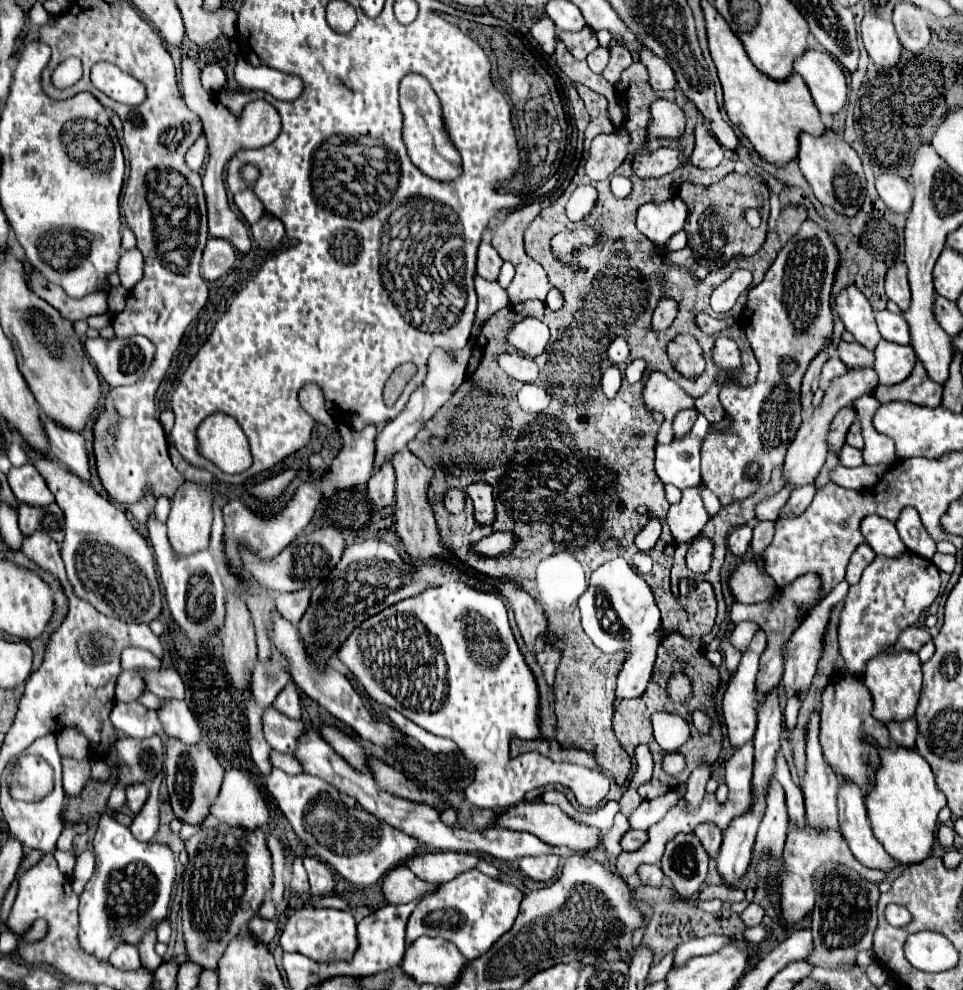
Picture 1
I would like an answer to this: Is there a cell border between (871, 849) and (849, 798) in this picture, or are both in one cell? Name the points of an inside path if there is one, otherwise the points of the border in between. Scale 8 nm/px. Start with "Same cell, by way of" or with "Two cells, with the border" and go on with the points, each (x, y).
Same cell, by way of (860, 822)

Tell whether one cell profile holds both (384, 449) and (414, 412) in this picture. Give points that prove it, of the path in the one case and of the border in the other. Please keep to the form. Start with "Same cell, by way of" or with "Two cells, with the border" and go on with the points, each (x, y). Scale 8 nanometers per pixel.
Same cell, by way of (389, 438)

